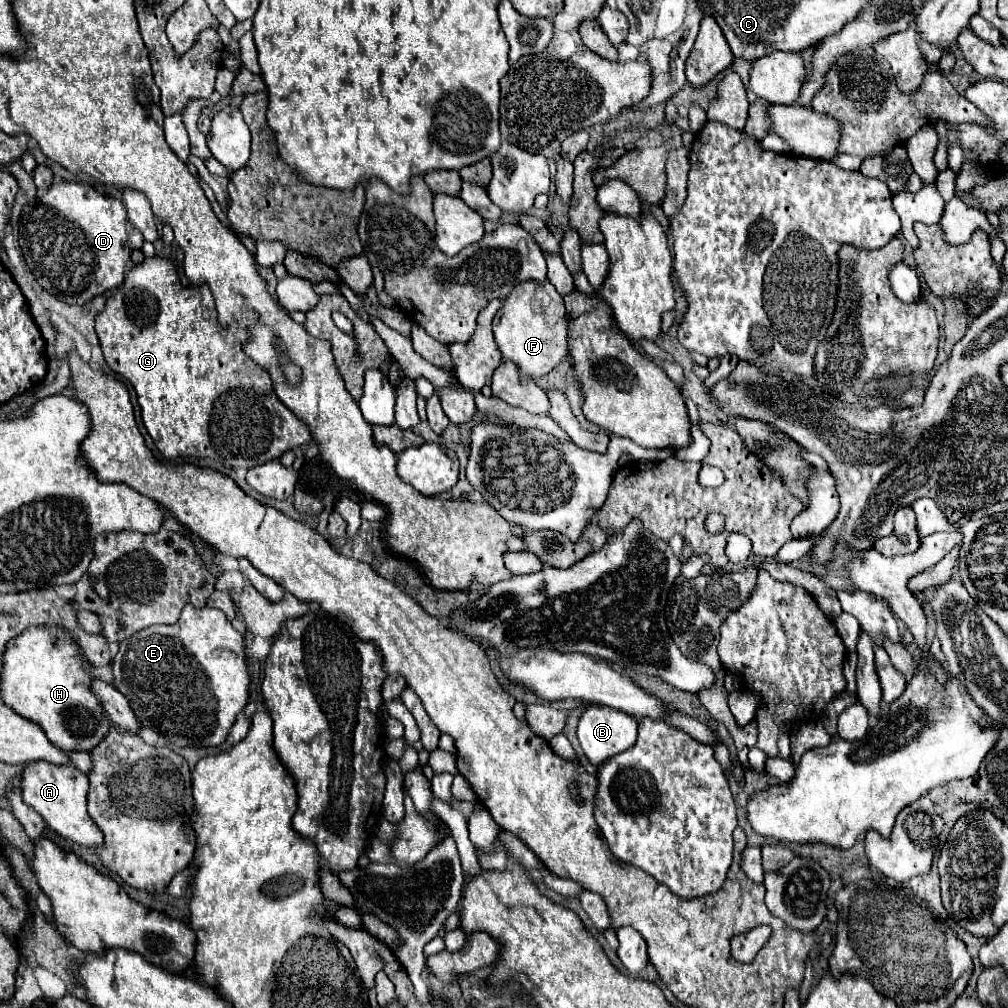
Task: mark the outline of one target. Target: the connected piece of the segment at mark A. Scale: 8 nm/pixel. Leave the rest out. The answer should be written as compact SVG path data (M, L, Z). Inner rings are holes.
M36 761L30 763L22 773L22 799L26 805L30 805L36 813L42 815L50 829L82 847L98 847L102 845L102 831L88 817L86 809L88 787L90 787L88 777L80 773L80 769L76 769L74 765L56 767L44 761Z

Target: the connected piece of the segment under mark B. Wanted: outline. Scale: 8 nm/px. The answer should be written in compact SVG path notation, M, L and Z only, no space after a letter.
M588 705L584 709L584 713L580 715L578 727L576 727L576 735L578 741L586 753L586 757L598 767L600 763L604 763L608 757L618 755L626 749L630 749L636 743L636 735L638 735L638 721L622 711L610 709L610 707L602 707L602 705Z

